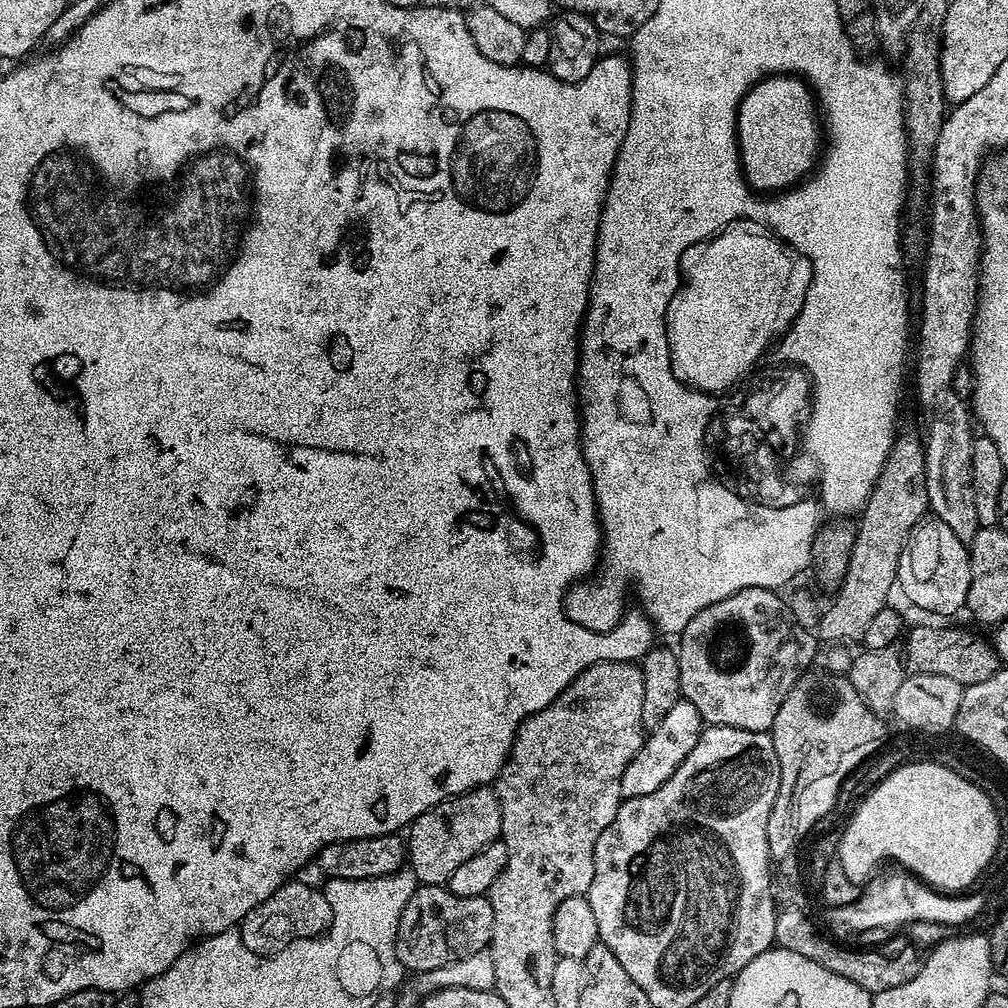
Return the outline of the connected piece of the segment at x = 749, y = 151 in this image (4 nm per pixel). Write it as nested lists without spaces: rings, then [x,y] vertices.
[[[791,74],[766,76],[749,88],[736,111],[736,143],[740,145],[740,166],[749,188],[760,194],[783,192],[805,179],[822,156],[822,120],[811,88]]]

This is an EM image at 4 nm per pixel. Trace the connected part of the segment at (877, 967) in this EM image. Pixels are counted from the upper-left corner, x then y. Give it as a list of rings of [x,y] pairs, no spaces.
[[[781,907],[777,911],[774,926],[775,947],[794,950],[794,954],[802,954],[802,958],[810,958],[810,962],[818,962],[818,966],[826,966],[826,970],[842,978],[850,978],[850,982],[862,986],[867,992],[873,994],[882,990],[890,990],[894,986],[902,986],[915,974],[917,965],[910,963],[912,958],[908,953],[904,952],[894,959],[890,953],[879,952],[876,948],[860,949],[854,948],[858,946],[837,942],[825,935],[818,924],[818,929],[816,929],[815,922],[808,916],[811,915],[802,909],[790,910]]]

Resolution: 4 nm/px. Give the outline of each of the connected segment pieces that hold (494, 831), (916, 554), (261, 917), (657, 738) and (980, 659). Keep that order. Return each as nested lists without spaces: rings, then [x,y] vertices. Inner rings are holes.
[[[491,787],[471,788],[469,792],[463,792],[460,796],[452,796],[448,800],[438,802],[430,810],[426,810],[417,820],[413,820],[406,832],[406,860],[410,870],[416,875],[420,884],[447,885],[450,874],[462,866],[462,862],[470,862],[478,850],[482,850],[488,844],[492,844],[500,836],[500,800]]]
[[[928,514],[913,528],[908,544],[900,558],[897,581],[899,591],[904,591],[904,596],[916,608],[924,612],[933,612],[936,616],[952,616],[956,611],[963,609],[968,602],[970,590],[970,558],[968,557],[969,545],[958,540],[957,535],[945,522],[936,515]]]
[[[289,882],[282,885],[266,902],[254,906],[250,914],[241,918],[238,931],[240,940],[256,956],[272,956],[281,952],[284,947],[295,940],[315,940],[327,932],[332,921],[330,902],[326,902],[323,891],[318,887],[311,888],[308,884]]]
[[[680,699],[674,707],[668,711],[666,718],[658,722],[656,728],[647,733],[644,746],[634,754],[634,758],[626,766],[626,770],[620,779],[620,795],[624,798],[638,798],[646,794],[654,794],[682,762],[686,762],[686,754],[694,750],[694,742],[698,742],[702,731],[702,721],[698,710],[686,699]]]
[[[920,624],[903,641],[902,659],[913,673],[942,674],[942,678],[954,678],[954,682],[965,686],[986,682],[990,674],[1000,671],[1002,665],[996,649],[980,636],[963,632],[960,628],[935,628],[932,624]]]

